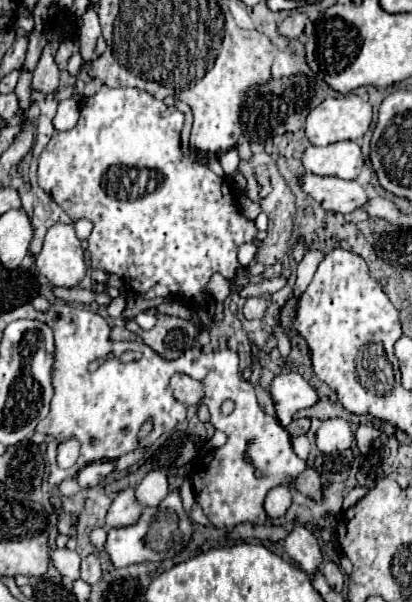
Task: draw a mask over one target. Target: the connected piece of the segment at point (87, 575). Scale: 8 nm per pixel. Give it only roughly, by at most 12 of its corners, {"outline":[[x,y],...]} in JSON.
{"outline":[[98,555],[82,559],[82,579],[96,583],[102,577]]}

